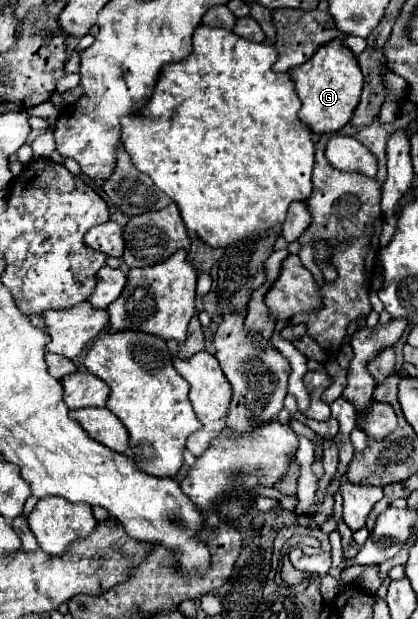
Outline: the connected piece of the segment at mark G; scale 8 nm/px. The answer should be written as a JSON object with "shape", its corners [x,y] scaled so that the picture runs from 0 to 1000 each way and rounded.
{"shape":[[[792,65],[768,74],[739,100],[691,113],[696,129],[706,132],[711,152],[725,165],[715,178],[715,191],[758,216],[806,213],[816,210],[844,187],[844,178],[859,168],[859,155],[868,145],[868,120],[849,87],[816,68]]]}

